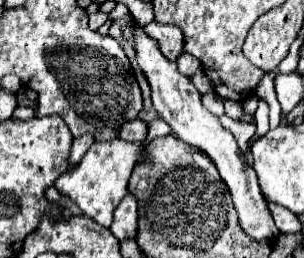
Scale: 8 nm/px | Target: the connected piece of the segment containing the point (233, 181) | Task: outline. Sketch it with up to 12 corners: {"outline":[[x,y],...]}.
{"outline":[[136,26],[136,56],[172,134],[200,148],[242,230],[276,240],[272,212],[234,134],[192,80]]}

